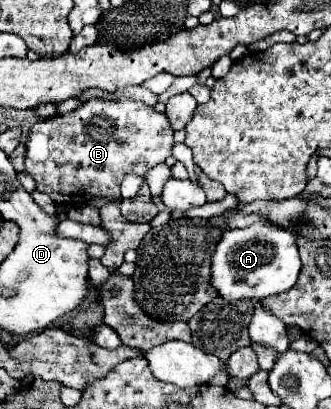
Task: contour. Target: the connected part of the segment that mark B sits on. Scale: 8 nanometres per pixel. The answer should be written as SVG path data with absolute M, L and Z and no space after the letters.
M90 99L84 101L78 109L38 121L26 141L26 173L36 181L38 191L42 193L62 193L70 197L120 197L120 183L128 173L144 175L150 167L164 163L172 153L174 131L166 115L156 113L152 107L142 101L122 99L122 101L104 101Z

